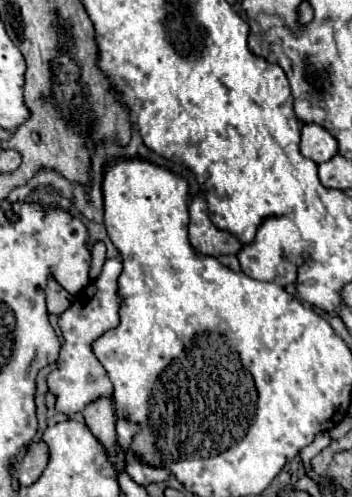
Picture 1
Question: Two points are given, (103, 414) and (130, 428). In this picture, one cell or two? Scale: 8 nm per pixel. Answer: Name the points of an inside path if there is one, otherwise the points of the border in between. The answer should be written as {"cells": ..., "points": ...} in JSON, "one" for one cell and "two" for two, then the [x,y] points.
{"cells":"two","points":[[117,418],[115,428],[117,433],[118,445]]}

